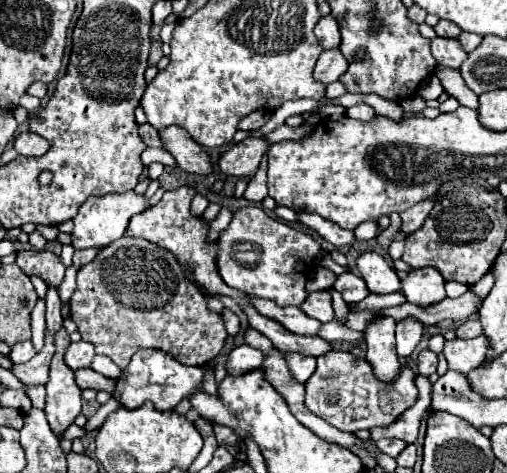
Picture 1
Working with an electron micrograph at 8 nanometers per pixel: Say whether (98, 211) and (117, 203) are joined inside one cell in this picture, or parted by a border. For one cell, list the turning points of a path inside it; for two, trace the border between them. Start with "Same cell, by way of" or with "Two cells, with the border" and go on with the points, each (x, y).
Same cell, by way of (107, 204)

